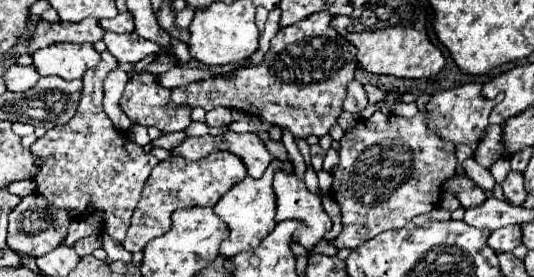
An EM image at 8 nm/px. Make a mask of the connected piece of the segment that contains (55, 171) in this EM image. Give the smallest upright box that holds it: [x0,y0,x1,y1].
[31,50,159,242]

